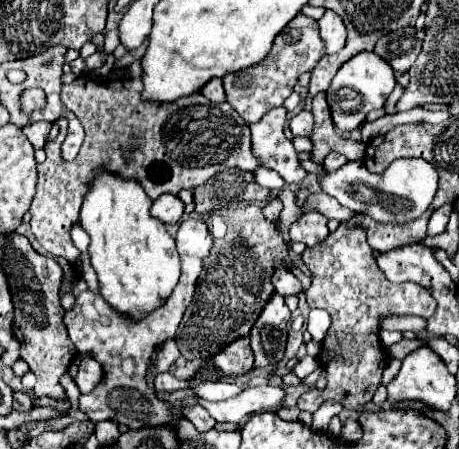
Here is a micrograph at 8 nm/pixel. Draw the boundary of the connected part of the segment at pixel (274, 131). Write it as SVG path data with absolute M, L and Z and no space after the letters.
M276 107L276 109L268 111L268 115L264 115L264 119L260 119L258 123L252 123L250 125L250 133L252 133L252 153L256 155L256 159L260 157L262 167L274 169L276 173L280 173L280 177L286 183L302 183L304 177L306 177L306 171L300 167L296 149L284 137L284 131L282 131L284 123L286 123L286 109L284 107Z

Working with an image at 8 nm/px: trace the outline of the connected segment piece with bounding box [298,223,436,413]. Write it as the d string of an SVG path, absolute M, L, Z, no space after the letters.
M340 223L340 227L318 247L306 249L302 253L302 261L312 271L312 285L306 291L306 301L310 307L326 309L332 317L332 327L318 355L320 365L328 371L328 383L324 389L306 391L298 399L298 407L314 413L326 399L334 399L348 411L358 413L380 387L382 369L390 359L378 341L378 317L394 313L420 315L428 319L436 311L436 301L428 289L418 287L416 283L390 283L372 257L372 249L366 243L366 233L362 229L348 229L346 223Z

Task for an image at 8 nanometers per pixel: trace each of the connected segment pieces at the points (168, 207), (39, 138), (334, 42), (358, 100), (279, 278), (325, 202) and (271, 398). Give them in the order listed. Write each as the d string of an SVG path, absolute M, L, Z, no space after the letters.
M160 195L160 199L152 203L150 213L164 225L174 225L184 213L184 203L176 195Z
M40 121L40 123L26 125L22 131L24 131L24 135L28 137L28 141L34 145L34 149L42 149L44 143L46 143L46 139L48 139L50 127L52 127L52 123L48 123L48 121Z
M326 11L324 17L318 21L320 23L320 37L324 39L324 49L326 53L336 53L344 47L346 41L346 27L334 11Z
M364 51L360 55L354 55L336 73L336 77L332 79L332 85L326 91L326 99L330 105L334 125L342 131L354 131L354 129L362 127L366 121L366 115L372 109L382 109L384 101L394 91L394 85L396 85L394 71L388 63L384 63L384 59L380 59L372 51Z
M276 267L276 269L274 269L272 283L274 283L274 287L276 287L276 293L282 295L282 297L300 295L300 293L304 291L304 289L302 289L302 283L300 283L290 271L286 271L284 267Z
M314 193L314 195L310 195L306 205L304 205L304 209L320 211L328 219L336 219L336 221L348 221L354 215L348 207L342 207L336 199L332 199L326 193Z
M260 385L246 387L240 391L240 395L224 401L206 401L198 397L196 403L202 405L216 422L240 423L246 415L258 411L276 411L282 405L284 397L284 389L274 385Z

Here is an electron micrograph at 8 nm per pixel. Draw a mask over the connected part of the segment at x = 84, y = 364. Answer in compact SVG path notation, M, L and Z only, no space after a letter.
M82 359L80 367L78 367L78 375L76 375L76 385L80 389L80 393L90 393L94 389L94 385L102 379L102 367L92 359Z

